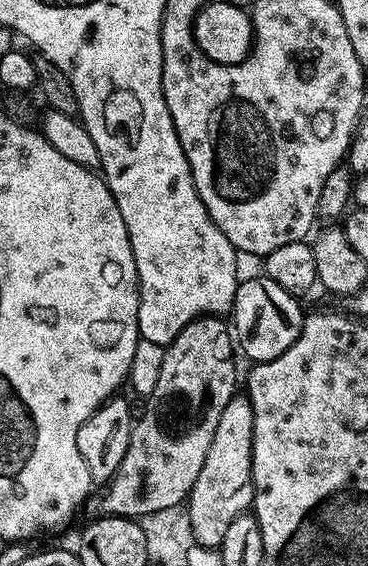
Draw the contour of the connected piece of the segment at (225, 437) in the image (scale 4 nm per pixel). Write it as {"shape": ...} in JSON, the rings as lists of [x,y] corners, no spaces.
{"shape":[[[238,392],[232,400],[228,400],[224,413],[220,416],[220,424],[216,424],[216,436],[212,436],[212,444],[208,444],[208,456],[204,456],[204,468],[200,468],[200,476],[196,476],[196,484],[192,484],[190,496],[186,510],[191,518],[192,532],[194,533],[194,541],[200,546],[209,546],[211,548],[221,547],[224,535],[228,533],[228,528],[232,525],[232,520],[236,520],[242,514],[247,513],[251,509],[254,501],[254,477],[252,476],[252,436],[254,435],[254,413],[252,412],[252,404],[245,393]]]}

